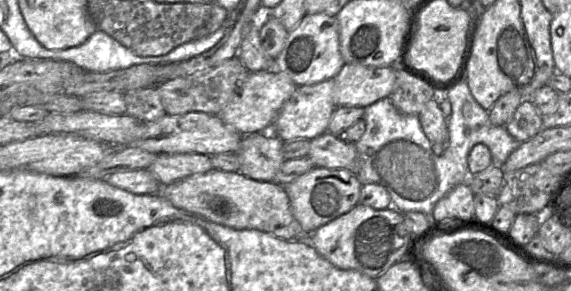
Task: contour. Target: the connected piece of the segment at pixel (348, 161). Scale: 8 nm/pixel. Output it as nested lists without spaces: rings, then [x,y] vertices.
[[[331,132],[311,140],[309,155],[315,167],[357,171],[358,153],[355,143],[345,142]]]

